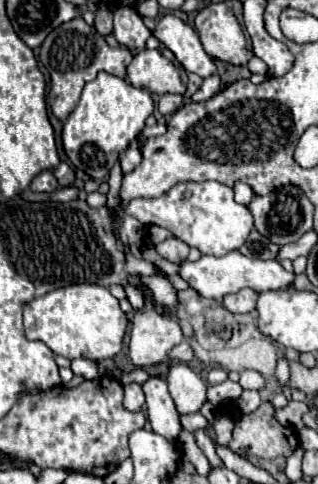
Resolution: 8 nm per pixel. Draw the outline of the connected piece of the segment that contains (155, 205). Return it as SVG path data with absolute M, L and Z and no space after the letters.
M179 182L167 194L159 198L137 198L125 208L125 214L137 218L143 224L157 224L167 228L173 236L185 244L197 248L201 254L223 256L239 250L253 228L253 216L247 206L233 200L233 188L221 182Z

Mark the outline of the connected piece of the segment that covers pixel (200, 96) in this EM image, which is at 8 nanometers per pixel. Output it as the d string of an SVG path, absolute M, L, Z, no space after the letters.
M213 74L213 76L209 76L209 78L203 80L203 86L191 96L191 100L193 100L193 102L203 102L203 100L211 98L211 96L217 94L217 92L219 92L219 76Z

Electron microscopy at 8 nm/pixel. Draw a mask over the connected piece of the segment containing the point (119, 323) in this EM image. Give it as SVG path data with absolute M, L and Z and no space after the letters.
M71 284L31 300L23 310L23 324L29 340L45 342L59 356L69 360L81 356L101 362L121 352L127 316L107 288L97 284Z

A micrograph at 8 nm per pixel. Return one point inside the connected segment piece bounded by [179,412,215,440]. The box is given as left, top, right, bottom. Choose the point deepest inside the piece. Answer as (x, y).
(191, 422)

